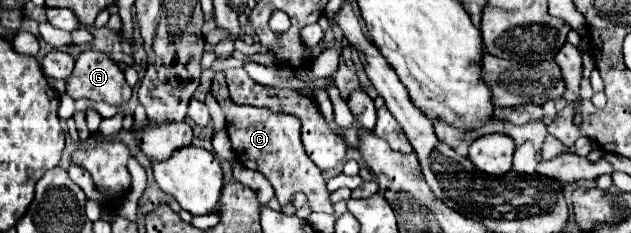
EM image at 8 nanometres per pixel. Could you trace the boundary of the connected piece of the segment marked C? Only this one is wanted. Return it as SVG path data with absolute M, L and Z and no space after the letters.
M225 84L211 88L211 92L219 100L223 112L227 116L227 134L231 138L237 160L245 168L261 172L271 182L279 204L287 206L293 202L293 196L297 192L303 192L307 196L309 208L313 212L331 214L333 206L329 202L329 190L325 188L325 180L323 180L319 168L315 168L315 164L311 164L311 160L307 160L307 152L303 152L303 144L299 144L299 118L283 116L283 112L271 112L269 108L235 104L231 100Z

